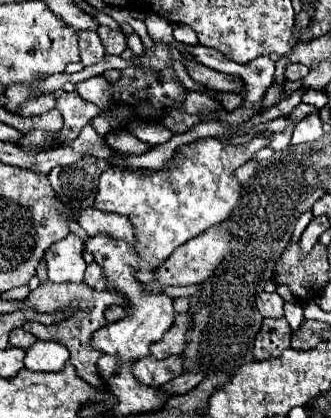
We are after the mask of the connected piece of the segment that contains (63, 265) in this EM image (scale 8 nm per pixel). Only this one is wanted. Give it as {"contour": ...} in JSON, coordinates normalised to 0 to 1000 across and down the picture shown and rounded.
{"contour":[[[221,557],[166,577],[136,600],[136,629],[142,629],[148,672],[245,677],[257,639],[263,639],[251,624],[251,577]]]}

